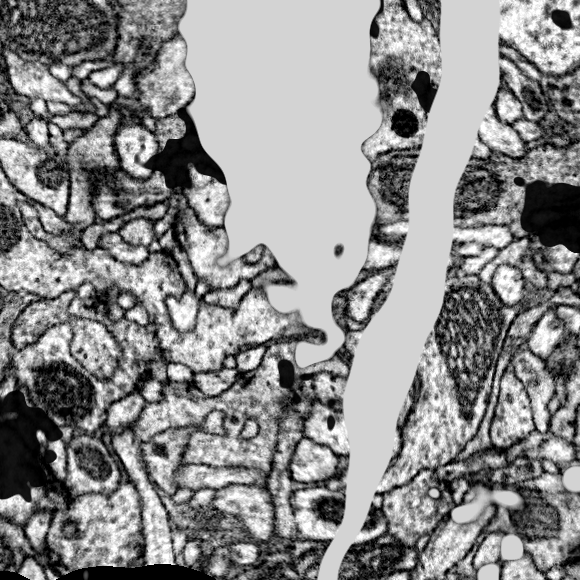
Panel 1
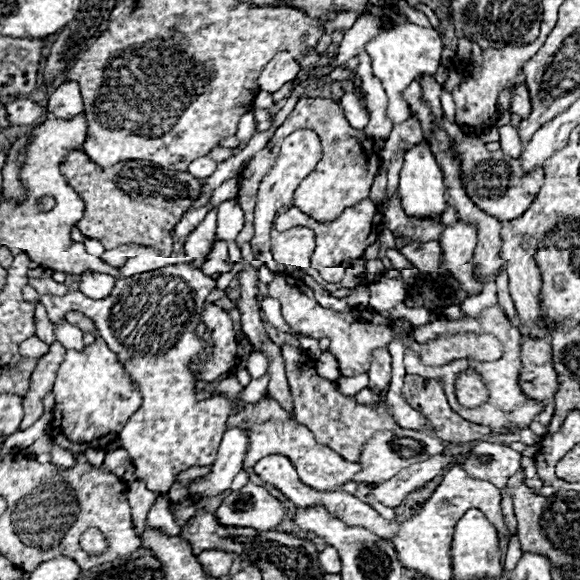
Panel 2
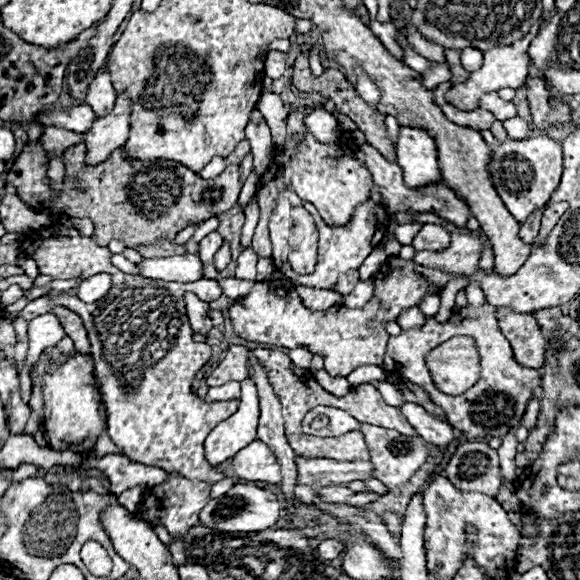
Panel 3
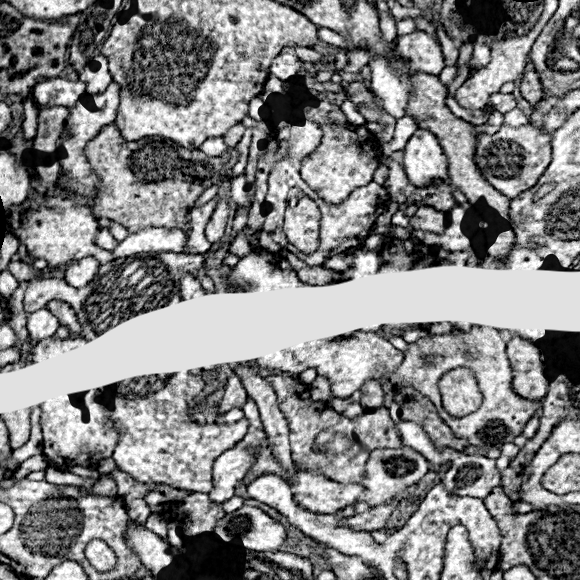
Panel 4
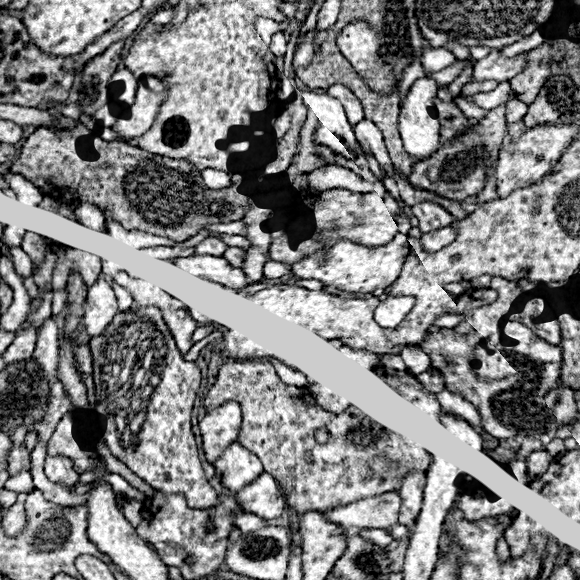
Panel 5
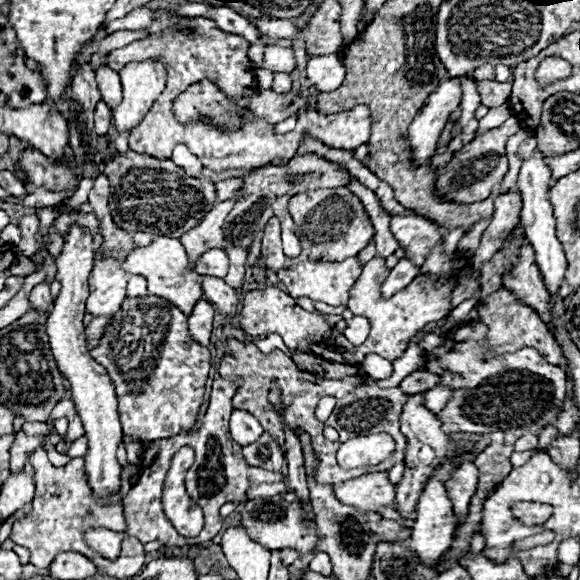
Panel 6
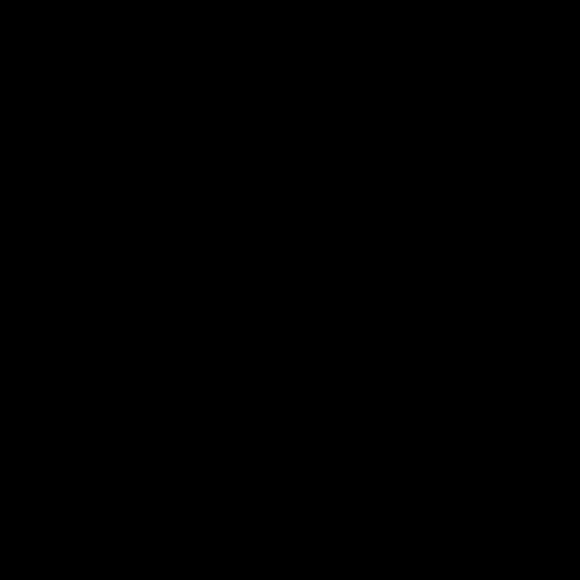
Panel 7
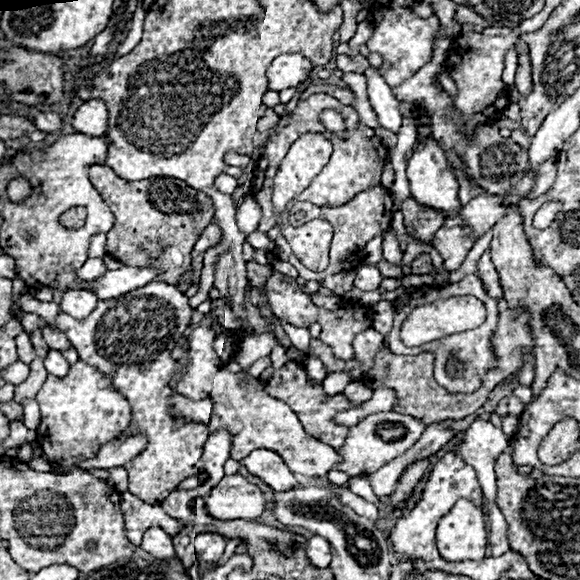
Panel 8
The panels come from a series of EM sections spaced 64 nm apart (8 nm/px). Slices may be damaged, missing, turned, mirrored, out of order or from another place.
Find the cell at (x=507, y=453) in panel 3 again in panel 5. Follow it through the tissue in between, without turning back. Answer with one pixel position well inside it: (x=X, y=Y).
(x=539, y=463)

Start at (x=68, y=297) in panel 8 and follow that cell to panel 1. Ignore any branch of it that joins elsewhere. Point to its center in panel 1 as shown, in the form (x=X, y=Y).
(x=505, y=279)

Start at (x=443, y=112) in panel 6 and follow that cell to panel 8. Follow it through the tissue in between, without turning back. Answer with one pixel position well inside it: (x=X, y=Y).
(x=434, y=183)

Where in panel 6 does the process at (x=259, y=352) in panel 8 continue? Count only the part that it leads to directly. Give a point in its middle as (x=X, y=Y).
(x=243, y=427)

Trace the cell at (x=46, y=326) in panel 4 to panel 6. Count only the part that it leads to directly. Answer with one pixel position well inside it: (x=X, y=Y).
(x=40, y=296)

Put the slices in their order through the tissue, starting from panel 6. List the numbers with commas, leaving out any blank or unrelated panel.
6, 5, 1, 3, 4, 2, 8

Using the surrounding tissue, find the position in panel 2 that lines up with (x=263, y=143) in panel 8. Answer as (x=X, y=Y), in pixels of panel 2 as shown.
(x=247, y=151)

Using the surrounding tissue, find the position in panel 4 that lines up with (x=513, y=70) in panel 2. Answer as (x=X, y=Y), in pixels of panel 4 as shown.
(x=516, y=55)

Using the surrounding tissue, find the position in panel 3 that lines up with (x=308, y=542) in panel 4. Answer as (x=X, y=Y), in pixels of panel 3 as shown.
(x=304, y=514)

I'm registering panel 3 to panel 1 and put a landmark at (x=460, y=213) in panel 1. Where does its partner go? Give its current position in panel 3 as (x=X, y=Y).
(x=153, y=220)

